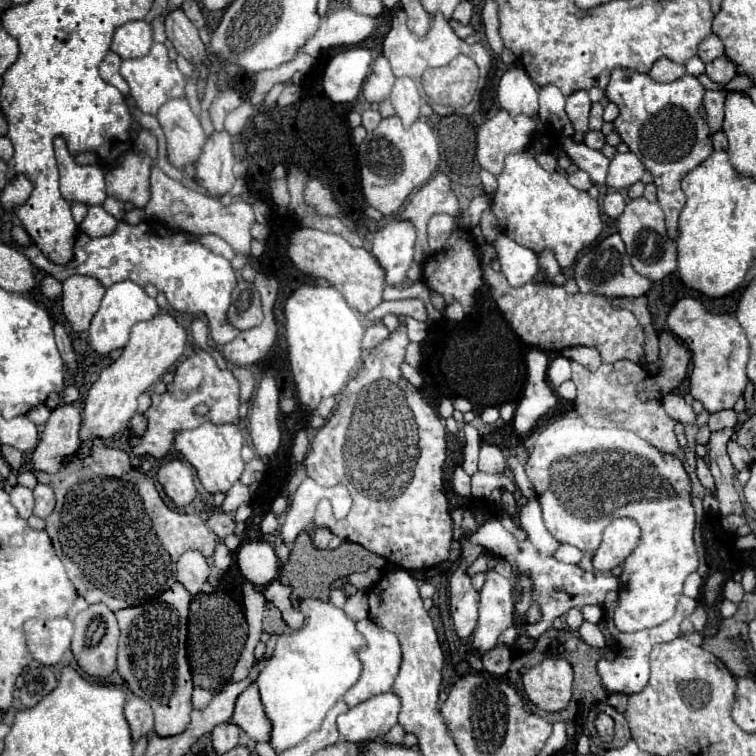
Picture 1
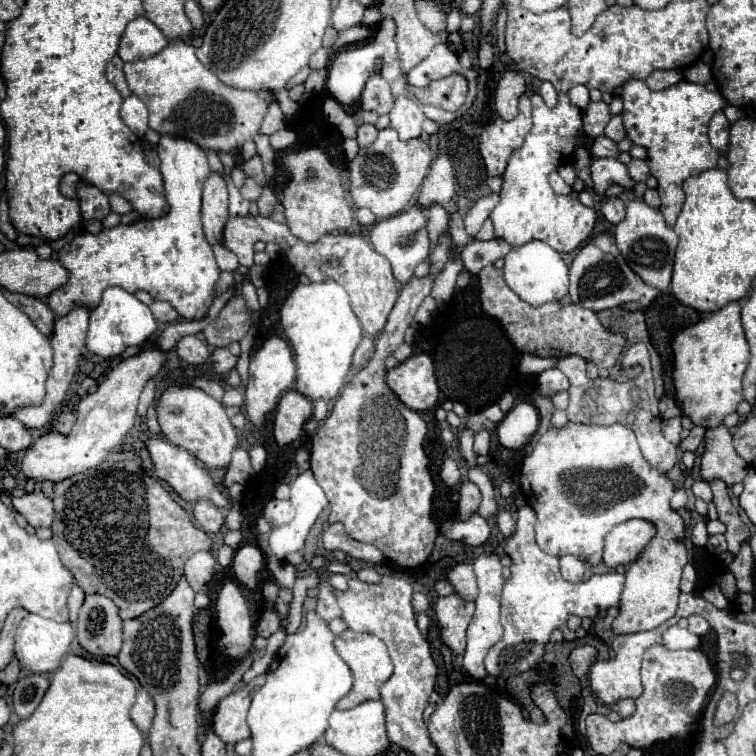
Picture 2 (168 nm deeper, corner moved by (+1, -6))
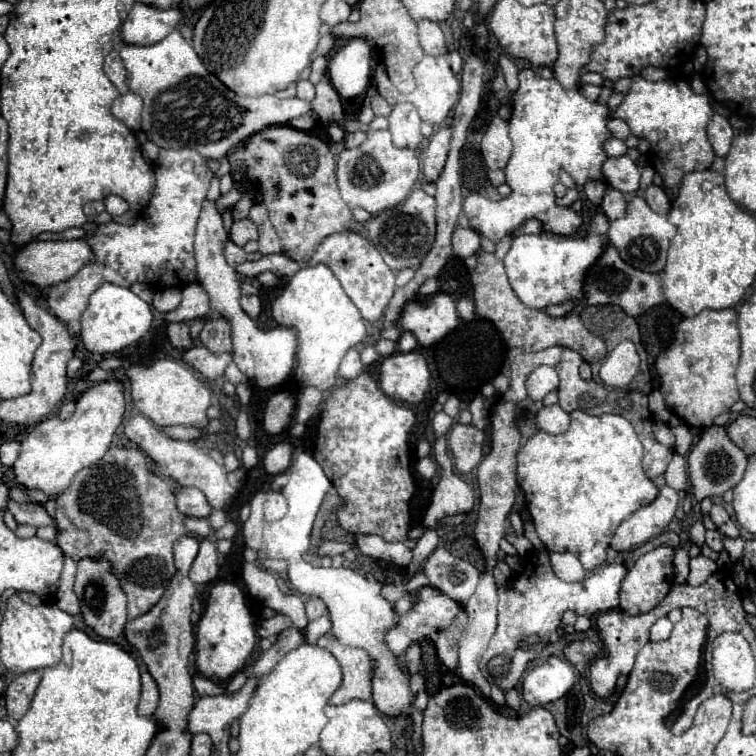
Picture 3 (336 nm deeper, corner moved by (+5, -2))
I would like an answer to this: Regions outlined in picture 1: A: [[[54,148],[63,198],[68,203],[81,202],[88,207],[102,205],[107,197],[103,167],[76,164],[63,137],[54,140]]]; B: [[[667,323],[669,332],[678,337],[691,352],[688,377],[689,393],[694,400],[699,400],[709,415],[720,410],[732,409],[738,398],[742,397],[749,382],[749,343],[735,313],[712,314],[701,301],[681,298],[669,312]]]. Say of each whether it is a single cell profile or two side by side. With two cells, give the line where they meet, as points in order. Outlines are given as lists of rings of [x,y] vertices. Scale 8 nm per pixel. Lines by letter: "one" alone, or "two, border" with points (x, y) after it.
A: one
B: one

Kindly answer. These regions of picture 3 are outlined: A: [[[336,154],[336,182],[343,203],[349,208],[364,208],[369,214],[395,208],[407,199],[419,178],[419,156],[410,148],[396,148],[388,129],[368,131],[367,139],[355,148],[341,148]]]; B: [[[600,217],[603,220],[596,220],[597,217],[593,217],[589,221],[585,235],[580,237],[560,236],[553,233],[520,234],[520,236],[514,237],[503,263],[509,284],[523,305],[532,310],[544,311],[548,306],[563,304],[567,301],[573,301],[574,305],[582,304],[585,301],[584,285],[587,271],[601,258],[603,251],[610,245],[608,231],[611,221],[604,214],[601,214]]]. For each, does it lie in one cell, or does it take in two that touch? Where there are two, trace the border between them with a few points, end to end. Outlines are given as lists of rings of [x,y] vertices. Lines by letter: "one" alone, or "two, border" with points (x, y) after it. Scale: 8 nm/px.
A: one
B: one

